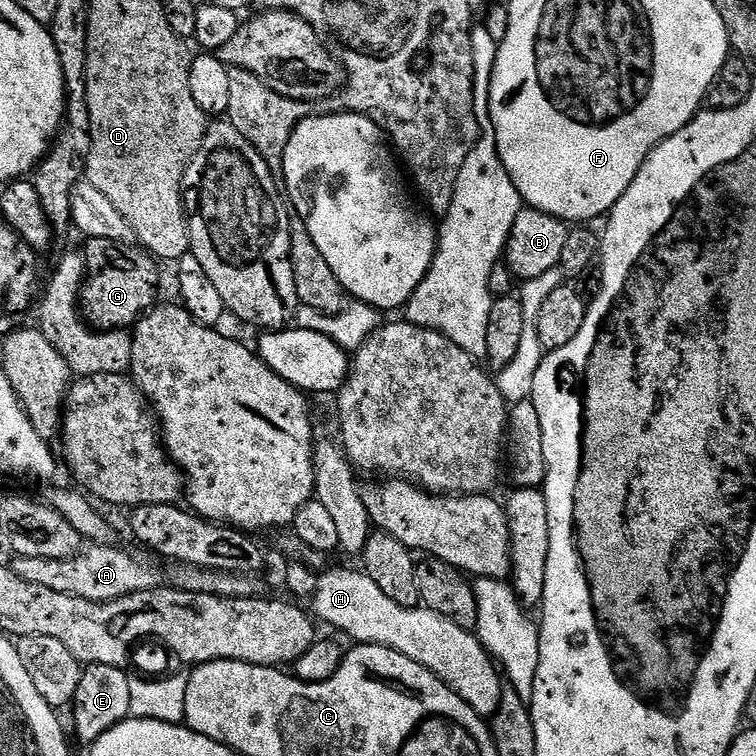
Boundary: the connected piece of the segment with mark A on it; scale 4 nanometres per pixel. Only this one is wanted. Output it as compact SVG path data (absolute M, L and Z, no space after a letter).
M92 546L92 548L87 552L87 550L81 551L79 555L76 556L75 559L64 560L64 561L42 561L40 558L28 558L28 559L13 559L11 561L10 567L13 572L16 573L18 578L22 578L26 582L33 584L36 587L48 588L50 591L57 592L58 594L62 594L63 596L73 596L75 600L91 600L94 604L107 604L109 601L113 600L121 600L124 596L134 596L141 592L150 592L153 591L157 587L156 584L156 576L151 572L150 569L147 568L144 564L139 564L138 561L135 560L134 557L131 556L128 552L123 552L120 548L104 548L108 546Z

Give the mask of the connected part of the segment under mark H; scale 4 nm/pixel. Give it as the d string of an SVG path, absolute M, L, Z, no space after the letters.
M338 568L324 577L321 575L310 603L316 611L315 619L321 625L329 624L345 632L356 644L377 644L418 662L461 696L480 717L491 718L500 709L502 676L476 636L423 606L398 607L382 594L382 590L378 590L376 583L363 570L351 572L348 568Z

